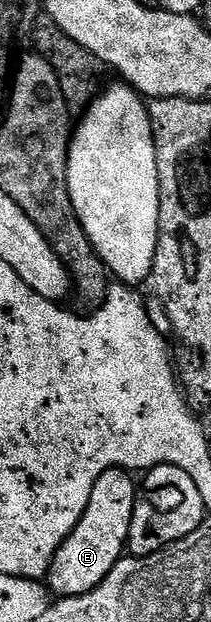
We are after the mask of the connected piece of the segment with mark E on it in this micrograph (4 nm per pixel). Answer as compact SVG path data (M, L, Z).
M106 469L97 479L93 487L93 495L89 499L89 507L83 512L77 527L61 543L61 547L51 560L51 572L47 574L45 581L56 598L76 597L87 593L90 589L95 589L103 581L105 575L113 569L120 557L124 556L137 496L137 481L131 477L134 476L125 469Z

